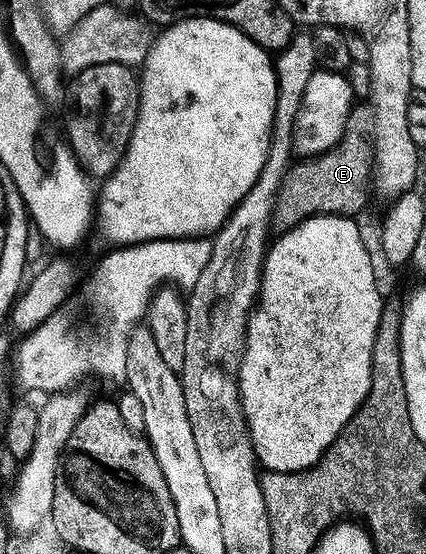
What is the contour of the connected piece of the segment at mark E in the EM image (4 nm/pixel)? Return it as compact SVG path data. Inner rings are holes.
M355 105L348 115L343 135L332 148L319 155L292 162L273 201L271 231L288 231L315 215L358 216L357 213L366 205L367 198L372 198L374 170L373 109L370 105Z

